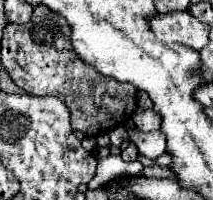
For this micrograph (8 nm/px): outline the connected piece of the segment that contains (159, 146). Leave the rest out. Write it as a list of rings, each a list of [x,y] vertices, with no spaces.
[[[132,131],[128,135],[130,143],[134,143],[140,151],[140,155],[156,159],[166,151],[166,137],[162,135],[162,131],[152,131],[152,133],[144,133],[144,131]]]

